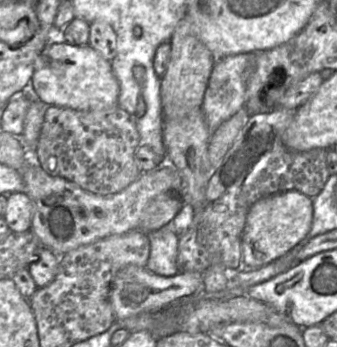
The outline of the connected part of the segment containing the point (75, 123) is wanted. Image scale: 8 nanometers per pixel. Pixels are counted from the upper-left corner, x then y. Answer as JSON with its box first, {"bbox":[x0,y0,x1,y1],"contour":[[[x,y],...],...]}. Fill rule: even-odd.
{"bbox":[34,106,141,196],"contour":[[[48,106],[34,150],[38,163],[49,175],[65,178],[88,192],[101,196],[120,192],[141,174],[134,158],[140,145],[135,120],[136,116],[119,106],[105,110]]]}

